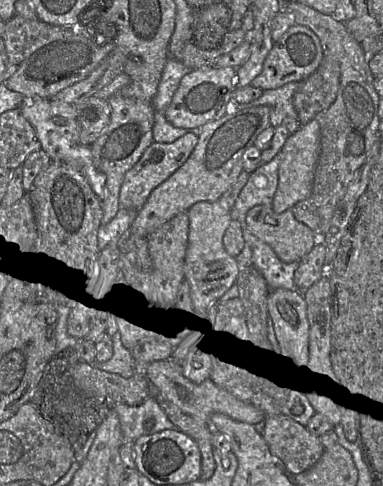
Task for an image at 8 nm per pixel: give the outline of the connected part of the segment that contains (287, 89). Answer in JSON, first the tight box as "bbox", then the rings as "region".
{"bbox":[249,82,301,125],"region":[[[290,82],[276,89],[263,90],[262,95],[249,103],[250,107],[269,106],[271,108],[270,125],[280,125],[284,118],[297,119],[293,106],[293,95],[300,87],[301,82]]]}

